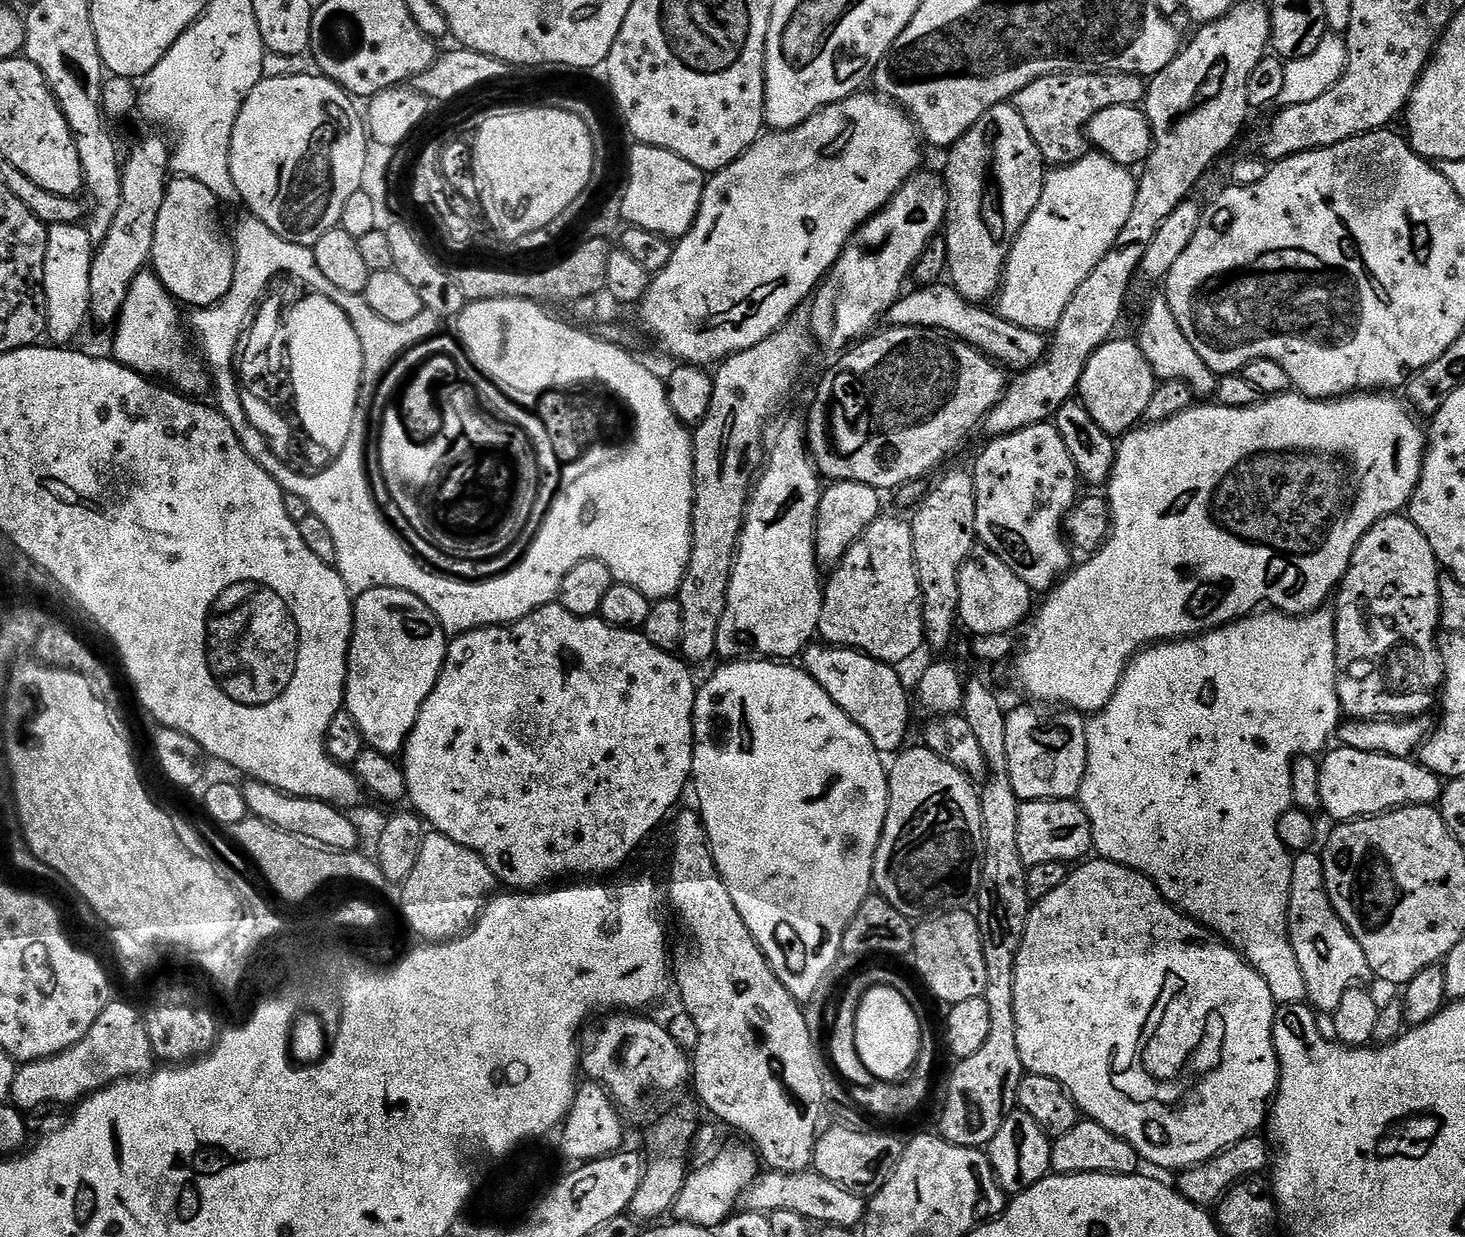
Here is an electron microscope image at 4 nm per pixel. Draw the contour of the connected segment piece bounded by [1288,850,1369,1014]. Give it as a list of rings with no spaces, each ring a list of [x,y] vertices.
[[[1316,850],[1301,852],[1292,861],[1288,940],[1294,946],[1298,966],[1302,966],[1302,978],[1306,978],[1307,1003],[1317,1013],[1335,1012],[1338,1002],[1342,1002],[1342,994],[1359,985],[1363,976],[1369,975],[1368,959],[1362,946],[1358,946],[1354,934],[1350,934],[1330,902],[1324,877],[1324,862],[1321,853]]]

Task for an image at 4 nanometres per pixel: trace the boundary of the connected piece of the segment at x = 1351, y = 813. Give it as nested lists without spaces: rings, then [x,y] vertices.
[[[1336,746],[1320,760],[1322,809],[1325,813],[1329,812],[1336,822],[1380,816],[1383,812],[1410,804],[1432,806],[1439,801],[1441,791],[1441,777],[1434,775],[1430,769],[1412,758],[1399,760],[1377,752]]]

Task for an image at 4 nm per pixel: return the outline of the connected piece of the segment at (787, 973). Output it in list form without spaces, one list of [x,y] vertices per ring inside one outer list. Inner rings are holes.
[[[749,658],[746,660],[734,660],[731,662],[721,663],[720,669],[709,678],[705,684],[699,685],[696,694],[696,705],[694,706],[694,714],[692,715],[692,779],[691,783],[696,784],[696,800],[698,811],[706,826],[706,834],[710,838],[710,846],[712,847],[712,857],[716,863],[718,874],[722,878],[722,882],[726,886],[726,890],[730,890],[730,898],[734,898],[734,906],[738,906],[738,914],[742,914],[742,922],[746,922],[746,930],[750,930],[750,934],[754,934],[754,942],[758,942],[758,946],[762,950],[762,954],[768,960],[768,965],[774,970],[774,974],[782,982],[782,986],[786,986],[786,990],[790,990],[790,994],[794,999],[807,1002],[812,995],[820,988],[820,983],[828,976],[828,971],[836,964],[836,959],[841,959],[842,949],[844,947],[844,935],[850,926],[850,922],[854,918],[854,914],[858,914],[858,910],[862,906],[862,902],[873,891],[872,871],[874,870],[874,858],[876,851],[880,845],[880,835],[884,829],[886,822],[886,814],[888,813],[888,773],[885,757],[874,746],[874,742],[870,742],[870,738],[866,734],[866,730],[862,730],[862,726],[858,726],[847,716],[838,705],[834,702],[834,698],[830,698],[830,694],[826,694],[826,690],[822,690],[822,686],[818,686],[818,682],[814,682],[814,678],[809,672],[805,672],[803,667],[797,666],[792,662],[777,662],[775,660],[766,660],[763,658]]]

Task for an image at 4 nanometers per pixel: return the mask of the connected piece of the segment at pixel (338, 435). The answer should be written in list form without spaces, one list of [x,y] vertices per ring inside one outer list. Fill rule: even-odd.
[[[302,290],[298,292],[300,292],[300,298],[296,308],[286,306],[286,312],[278,316],[282,320],[276,326],[278,334],[274,334],[274,346],[270,356],[274,358],[278,350],[282,350],[284,354],[290,354],[292,374],[294,374],[296,392],[298,392],[296,404],[302,412],[306,428],[320,444],[324,444],[330,450],[338,450],[340,444],[344,444],[344,436],[348,436],[348,424],[352,424],[352,404],[356,404],[356,380],[360,380],[362,344],[356,344],[359,336],[352,336],[354,329],[348,328],[348,320],[344,320],[344,311],[331,298],[316,298],[314,292],[310,294],[302,294]]]

